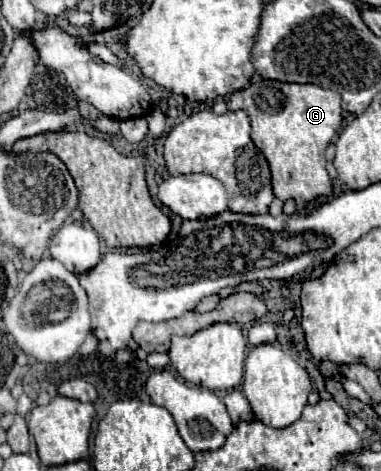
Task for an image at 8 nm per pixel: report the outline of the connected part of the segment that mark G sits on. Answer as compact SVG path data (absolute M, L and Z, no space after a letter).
M254 78L252 84L244 90L238 90L230 96L228 110L244 110L252 122L252 140L256 148L266 156L272 172L272 188L274 196L286 202L288 198L296 200L298 208L304 208L308 202L316 200L318 196L328 196L332 192L332 182L326 172L326 158L324 152L328 142L336 136L342 124L342 108L340 108L340 94L332 90L324 90L316 84L288 84L278 80L262 80Z

